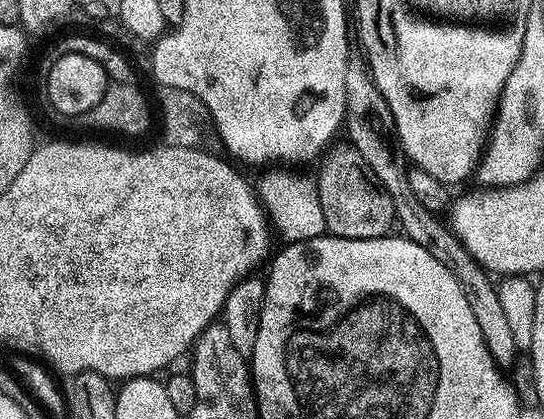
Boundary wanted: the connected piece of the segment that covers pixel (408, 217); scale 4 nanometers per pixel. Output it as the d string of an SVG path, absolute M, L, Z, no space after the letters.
M352 57L344 69L344 97L346 98L346 118L344 120L344 135L350 146L368 161L368 169L376 173L376 181L392 197L394 206L394 218L397 226L402 226L401 234L412 240L420 249L428 249L452 277L460 285L464 298L468 301L468 309L472 309L472 317L476 317L476 325L480 325L480 337L484 337L484 345L488 345L488 353L493 357L499 368L507 369L514 363L514 358L520 355L516 343L511 334L511 328L504 318L504 312L500 306L497 286L492 282L491 276L485 267L482 267L464 249L464 245L450 230L445 222L442 223L435 212L428 210L420 201L416 201L416 193L412 193L412 185L408 185L408 173L410 167L408 160L398 142L398 130L392 117L392 109L388 101L384 101L384 93L376 85L374 75L362 57Z

